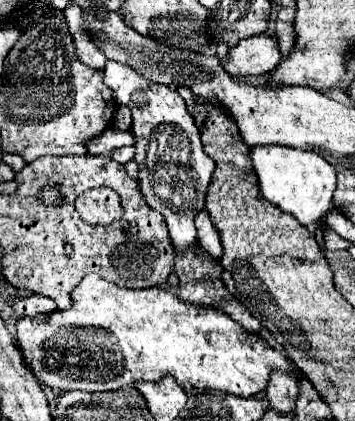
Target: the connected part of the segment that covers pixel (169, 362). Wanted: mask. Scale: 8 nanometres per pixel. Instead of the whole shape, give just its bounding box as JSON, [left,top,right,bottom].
[17,275,291,397]

